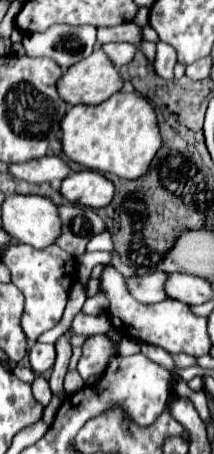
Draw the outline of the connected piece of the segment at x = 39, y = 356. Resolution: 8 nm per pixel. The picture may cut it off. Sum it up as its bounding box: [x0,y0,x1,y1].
[29,343,55,375]

